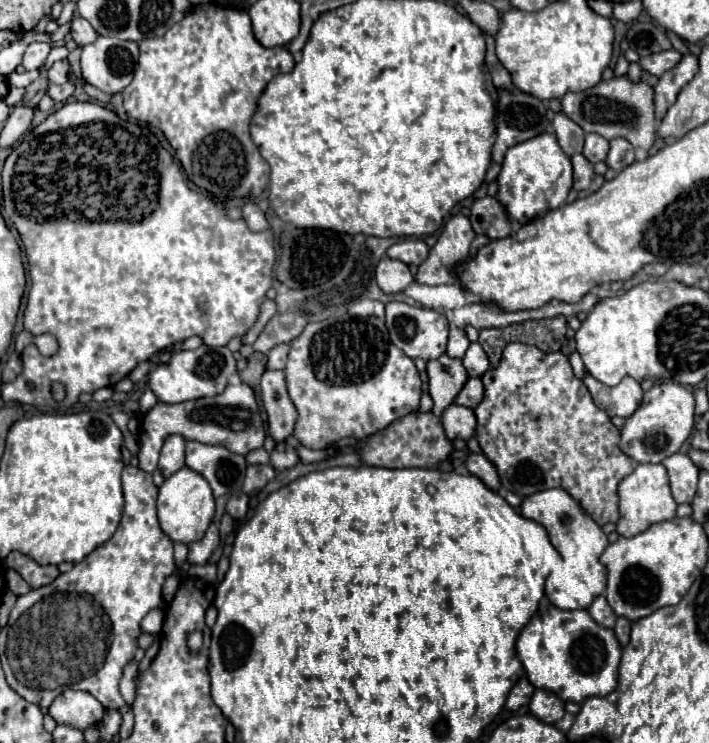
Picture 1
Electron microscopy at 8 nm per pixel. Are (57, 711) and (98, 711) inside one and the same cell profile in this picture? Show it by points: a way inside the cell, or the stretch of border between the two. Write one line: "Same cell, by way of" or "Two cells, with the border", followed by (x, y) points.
Same cell, by way of (79, 701)

